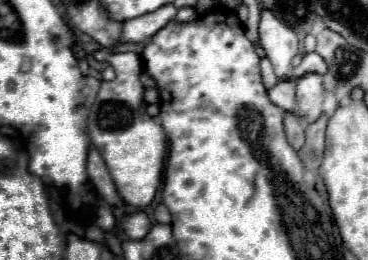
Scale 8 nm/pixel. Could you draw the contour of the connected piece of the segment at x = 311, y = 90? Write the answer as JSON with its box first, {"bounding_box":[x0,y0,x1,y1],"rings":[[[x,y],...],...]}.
{"bounding_box":[297,72,323,122],"rings":[[[309,72],[297,80],[297,112],[307,122],[315,122],[323,110],[323,80],[319,74]]]}

